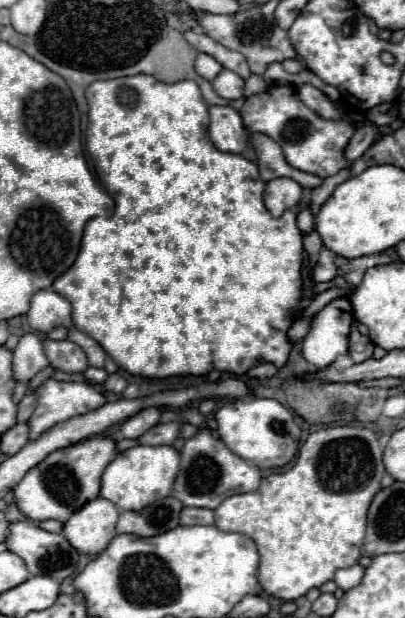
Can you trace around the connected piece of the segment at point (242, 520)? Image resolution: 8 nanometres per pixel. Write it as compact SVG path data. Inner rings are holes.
M337 425L319 429L311 433L301 445L293 467L263 477L257 491L227 497L215 509L215 525L223 531L249 535L257 543L261 555L259 583L269 595L285 601L299 599L309 589L321 587L323 583L331 581L337 569L351 567L359 561L367 527L367 511L371 499L381 489L381 479L385 473L381 457L383 449L377 441L375 431L369 427Z

